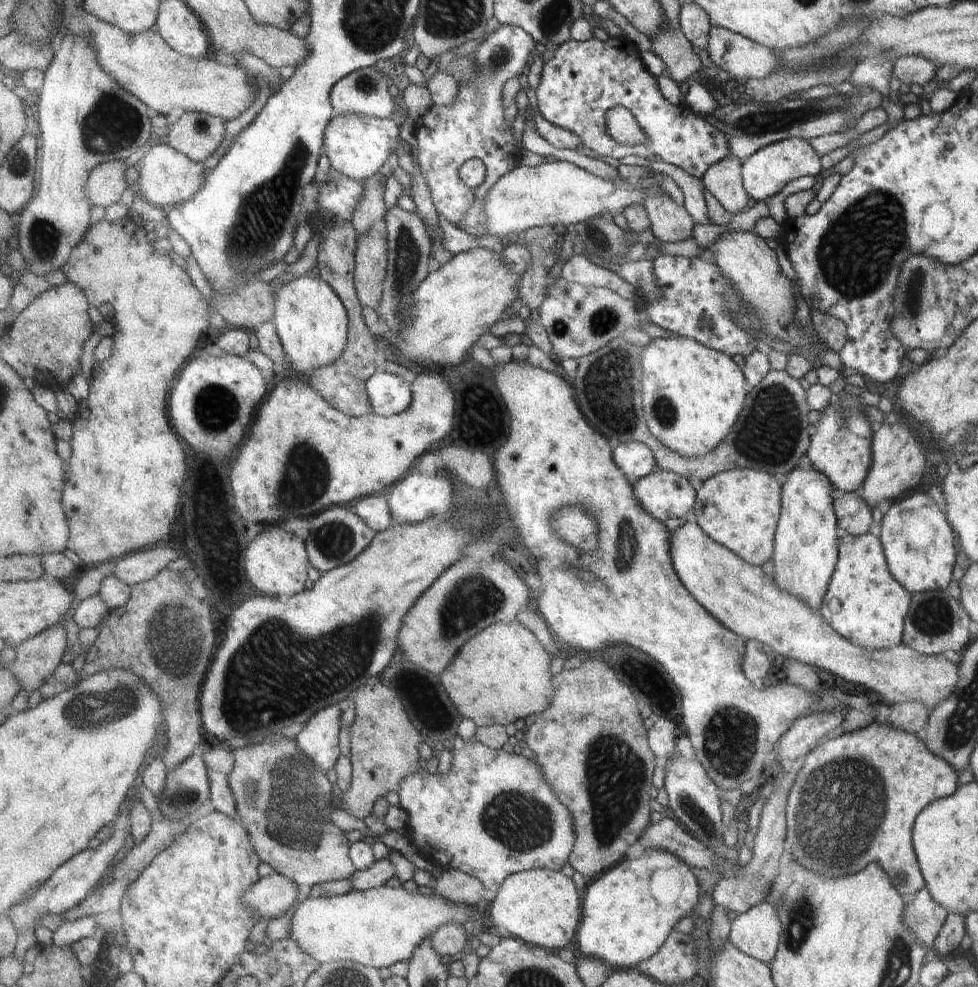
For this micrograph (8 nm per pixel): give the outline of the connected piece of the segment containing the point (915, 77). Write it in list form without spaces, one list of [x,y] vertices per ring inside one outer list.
[[[903,56],[896,60],[892,68],[892,74],[908,86],[910,84],[924,84],[936,77],[936,64],[919,56]]]

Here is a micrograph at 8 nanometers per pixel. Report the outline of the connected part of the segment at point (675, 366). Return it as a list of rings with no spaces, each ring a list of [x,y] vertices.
[[[657,338],[642,349],[644,364],[644,410],[647,423],[654,437],[659,438],[666,446],[673,448],[684,456],[706,456],[718,444],[725,442],[726,436],[737,424],[748,398],[744,392],[746,379],[739,366],[731,356],[717,350],[706,348],[695,338]]]

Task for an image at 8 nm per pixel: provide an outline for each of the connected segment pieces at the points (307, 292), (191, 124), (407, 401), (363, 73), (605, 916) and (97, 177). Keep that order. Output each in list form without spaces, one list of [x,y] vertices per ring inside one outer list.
[[[300,277],[286,283],[278,296],[278,312],[275,320],[280,338],[295,370],[310,375],[313,371],[338,364],[349,347],[351,320],[341,296],[323,277]]]
[[[205,112],[178,114],[169,128],[165,141],[198,162],[206,162],[226,140],[226,121]]]
[[[378,371],[368,380],[368,396],[378,416],[393,417],[406,412],[414,402],[412,382],[399,375]]]
[[[376,67],[358,70],[340,79],[333,88],[336,114],[366,114],[391,118],[400,112],[390,92],[387,76]]]
[[[654,848],[654,850],[646,851],[647,853],[643,857],[639,859],[626,858],[613,869],[609,869],[596,880],[589,882],[586,896],[584,896],[584,919],[582,920],[581,930],[578,932],[578,944],[580,951],[583,952],[584,956],[606,960],[606,962],[615,969],[638,969],[640,964],[645,963],[646,960],[650,960],[650,958],[654,958],[654,956],[662,950],[662,947],[665,946],[669,936],[673,934],[674,928],[676,928],[676,926],[678,926],[684,918],[697,911],[698,904],[700,904],[700,880],[698,880],[696,872],[692,870],[692,867],[688,864],[688,862],[682,860],[682,857],[676,856],[673,852],[668,852],[668,850]]]
[[[116,160],[100,165],[90,178],[88,192],[94,208],[110,208],[120,202],[130,185],[126,180],[126,162]]]

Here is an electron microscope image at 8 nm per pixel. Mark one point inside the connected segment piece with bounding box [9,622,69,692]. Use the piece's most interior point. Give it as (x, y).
(37, 660)

